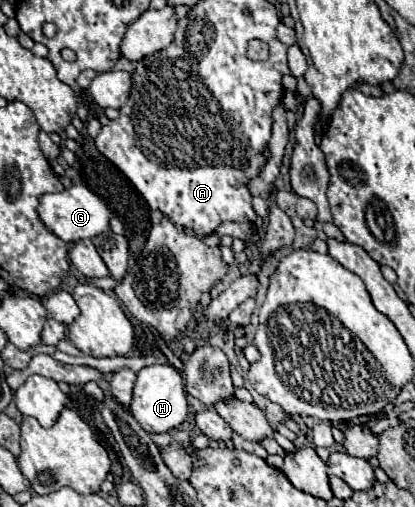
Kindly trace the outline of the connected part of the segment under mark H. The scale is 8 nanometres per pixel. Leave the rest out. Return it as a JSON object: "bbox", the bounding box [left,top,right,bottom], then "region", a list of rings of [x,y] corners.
{"bbox":[131,363,189,433],"region":[[[169,363],[143,367],[137,373],[133,401],[131,401],[131,415],[147,433],[167,433],[179,427],[189,415],[189,405],[187,405],[187,395],[185,395],[181,373]]]}

